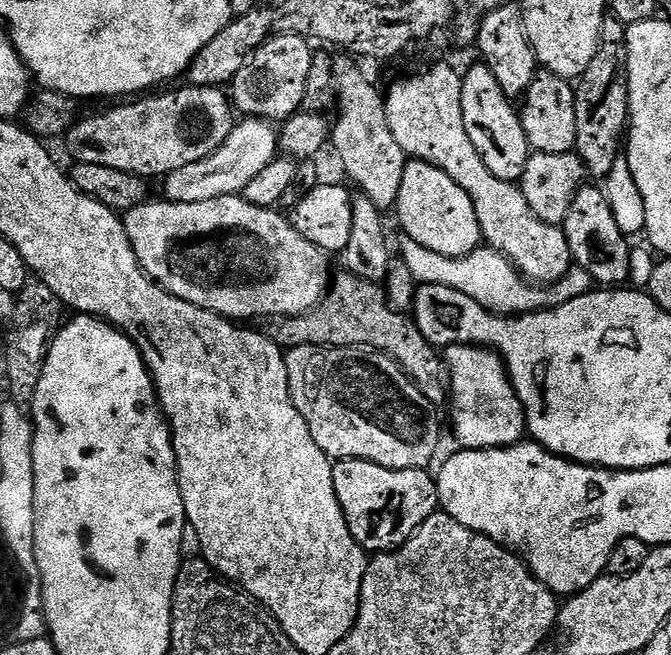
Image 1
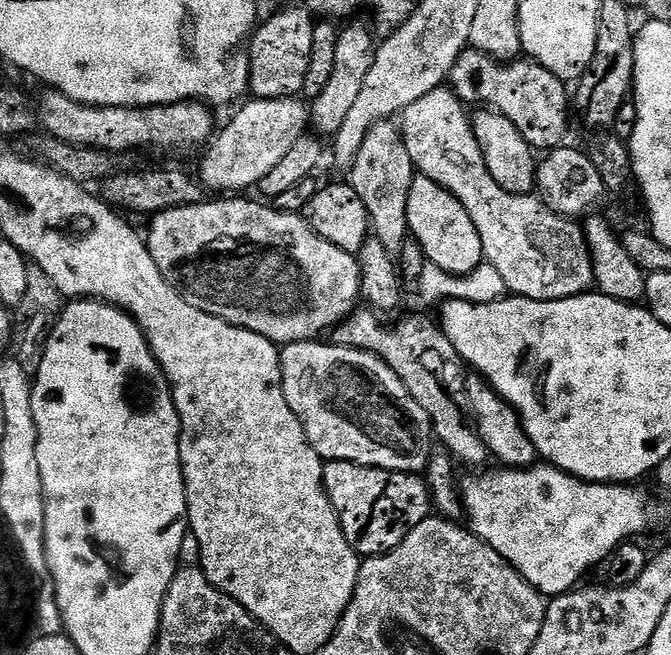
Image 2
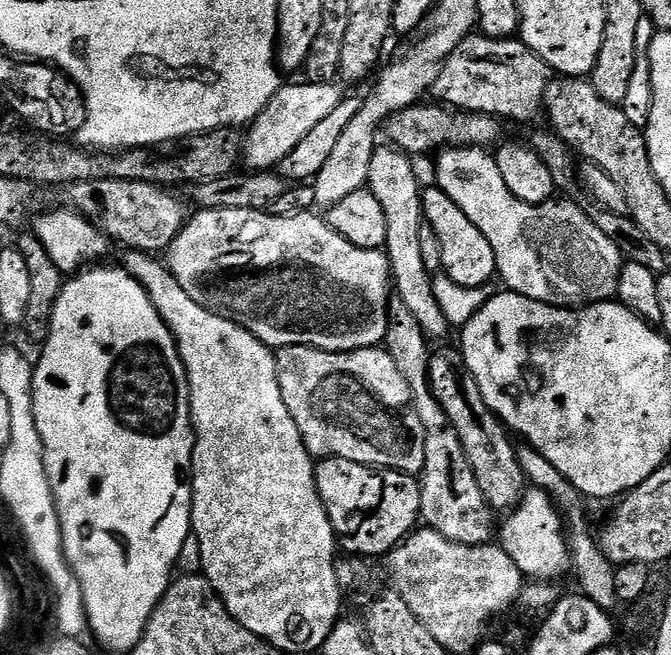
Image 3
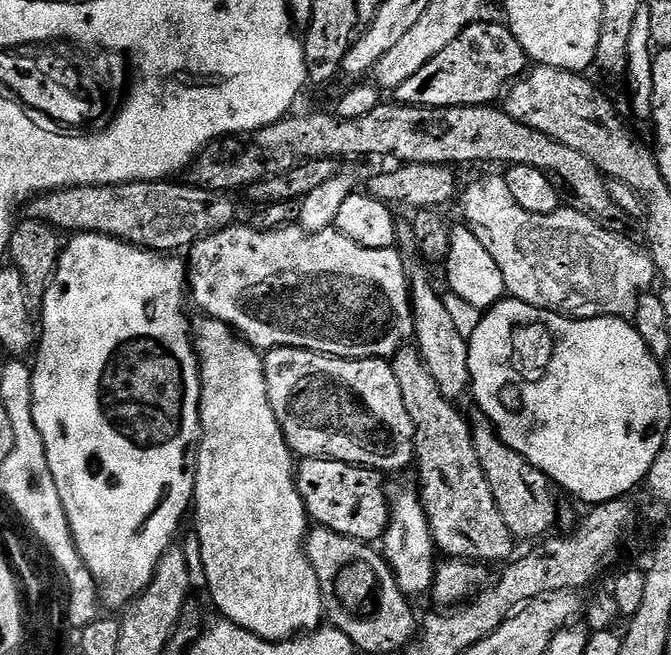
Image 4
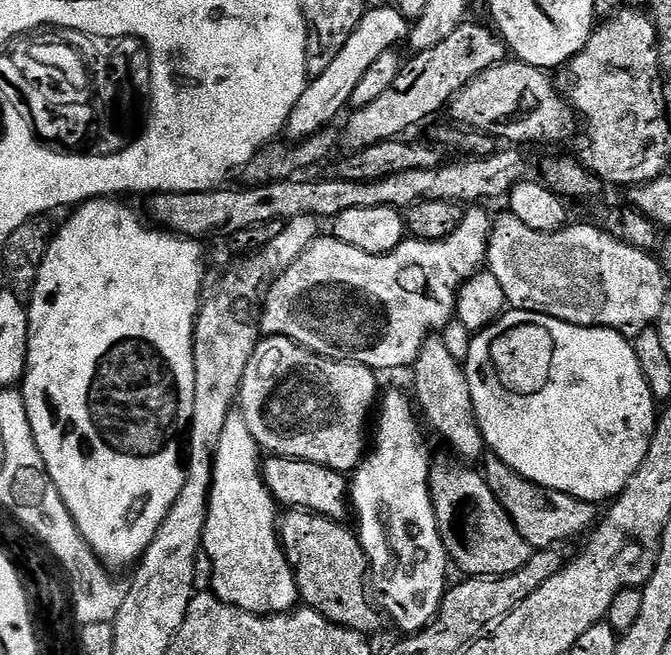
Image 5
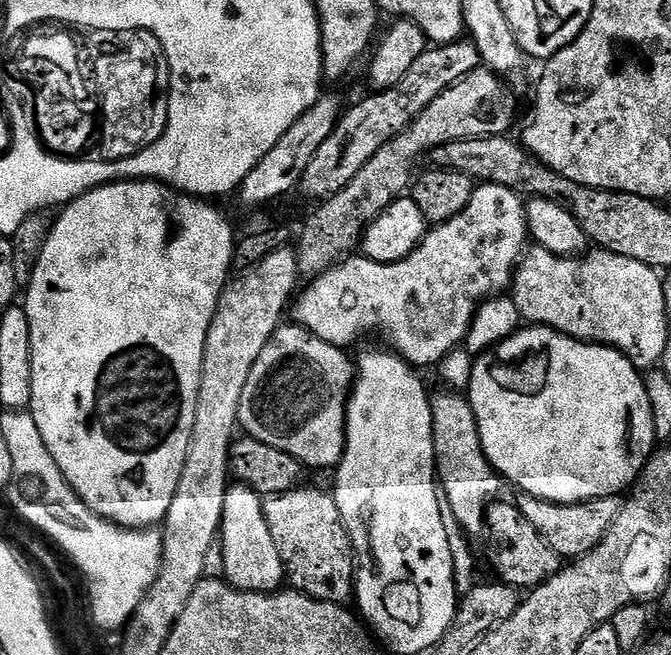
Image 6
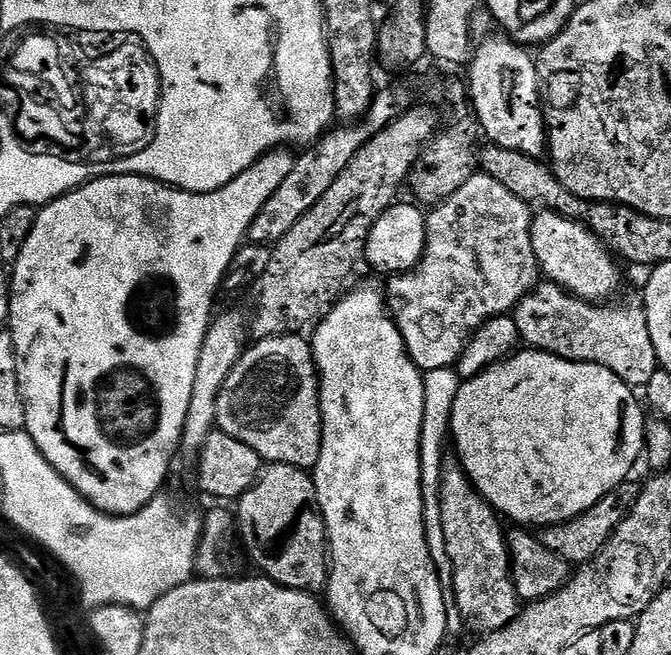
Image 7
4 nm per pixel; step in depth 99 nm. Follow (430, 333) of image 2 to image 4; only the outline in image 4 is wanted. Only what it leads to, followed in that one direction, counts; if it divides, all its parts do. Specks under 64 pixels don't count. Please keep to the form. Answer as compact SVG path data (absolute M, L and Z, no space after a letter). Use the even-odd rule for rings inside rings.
M493 443L493 448L480 448L478 457L490 494L498 506L498 514L517 541L547 537L556 522L556 496L553 485L542 470L533 468L505 444Z

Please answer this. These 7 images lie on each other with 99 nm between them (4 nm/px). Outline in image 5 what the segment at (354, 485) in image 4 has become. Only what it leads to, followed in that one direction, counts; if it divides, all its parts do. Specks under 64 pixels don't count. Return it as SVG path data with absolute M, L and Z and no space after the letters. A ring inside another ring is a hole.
M275 454L263 461L262 471L277 505L289 504L289 509L316 512L337 522L347 521L347 516L350 516L350 480L345 473L318 466L314 462L292 460L288 456Z

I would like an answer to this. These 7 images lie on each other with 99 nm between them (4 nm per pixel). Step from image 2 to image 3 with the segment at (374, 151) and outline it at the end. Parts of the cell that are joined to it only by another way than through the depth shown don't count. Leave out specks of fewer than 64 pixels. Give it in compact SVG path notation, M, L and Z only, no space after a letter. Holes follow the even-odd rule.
M387 146L377 147L367 170L366 188L376 198L385 218L384 252L397 299L414 315L425 337L430 340L444 337L450 325L434 298L430 272L422 260L420 224L424 222L420 206L420 185L412 175L411 159L403 152Z

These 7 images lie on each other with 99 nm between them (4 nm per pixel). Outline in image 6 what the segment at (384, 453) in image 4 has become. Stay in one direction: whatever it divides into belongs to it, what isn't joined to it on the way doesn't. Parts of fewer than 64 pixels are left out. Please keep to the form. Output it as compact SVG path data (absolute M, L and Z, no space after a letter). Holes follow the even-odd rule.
M291 327L277 328L258 354L242 390L238 424L251 439L290 454L309 469L332 470L344 453L344 421L348 419L354 364L348 361L345 349L322 342L305 328Z

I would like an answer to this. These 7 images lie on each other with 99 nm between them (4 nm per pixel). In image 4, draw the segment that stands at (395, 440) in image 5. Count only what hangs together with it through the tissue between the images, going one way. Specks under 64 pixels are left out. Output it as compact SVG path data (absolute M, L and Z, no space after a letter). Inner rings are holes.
M415 487L400 488L390 496L390 519L388 531L382 537L382 555L401 592L409 598L415 598L419 592L427 593L432 587L434 575L434 545L432 532L428 529L428 519Z

